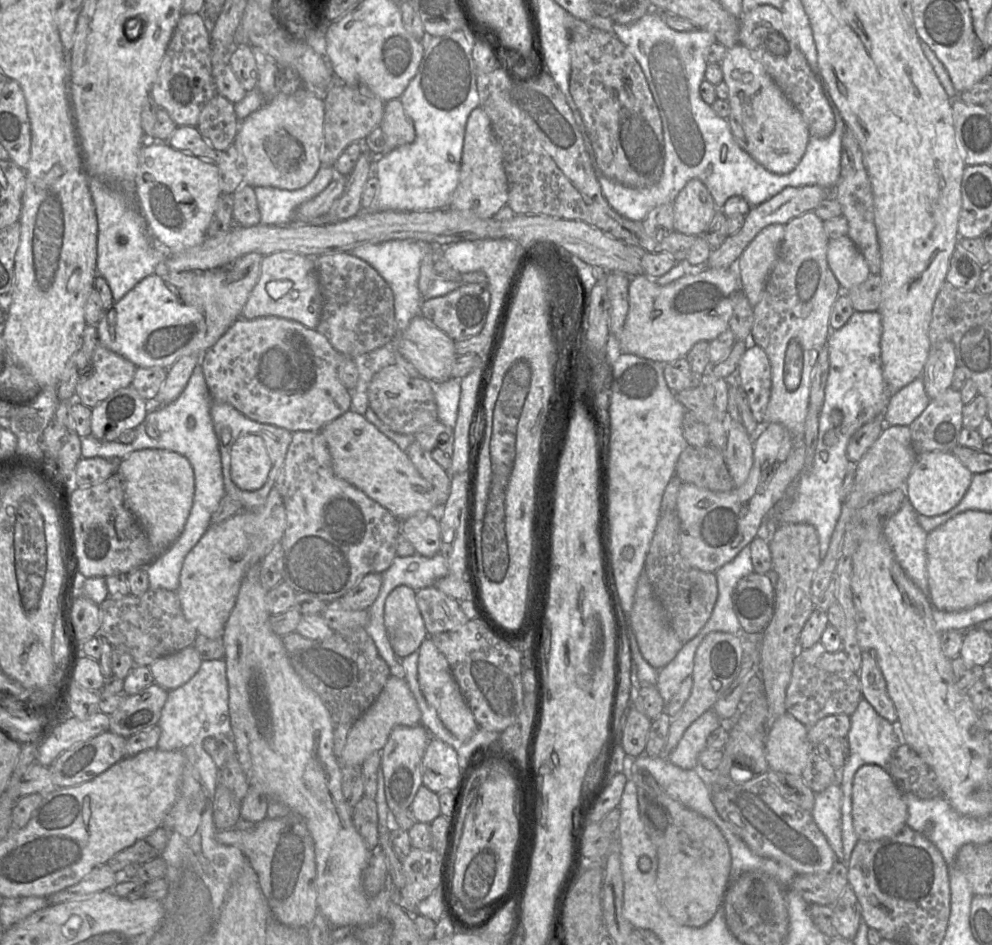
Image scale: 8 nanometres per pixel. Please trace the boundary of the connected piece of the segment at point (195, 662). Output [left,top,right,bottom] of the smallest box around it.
[150,645,202,691]

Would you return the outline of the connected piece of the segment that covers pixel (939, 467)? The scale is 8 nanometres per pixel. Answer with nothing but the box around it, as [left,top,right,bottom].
[905,451,973,515]

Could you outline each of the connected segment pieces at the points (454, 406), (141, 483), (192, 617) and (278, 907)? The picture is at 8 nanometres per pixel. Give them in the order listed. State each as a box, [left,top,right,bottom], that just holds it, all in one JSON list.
[[431,378,460,429],[117,448,195,556],[176,486,286,639],[216,812,318,928]]

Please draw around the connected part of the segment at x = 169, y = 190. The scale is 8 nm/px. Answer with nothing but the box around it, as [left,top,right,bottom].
[135,142,223,252]

